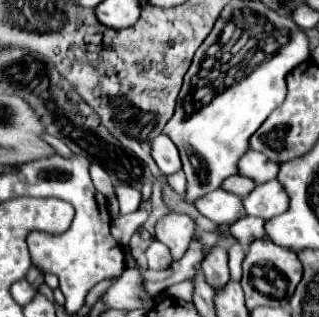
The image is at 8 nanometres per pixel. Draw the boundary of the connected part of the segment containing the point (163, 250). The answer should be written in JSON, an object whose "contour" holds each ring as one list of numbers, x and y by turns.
{"contour":[[153,240,151,246,147,248,147,262,149,262,149,268,163,270,163,268,171,266,173,258,171,258,171,252,165,244,161,244,159,240]]}

